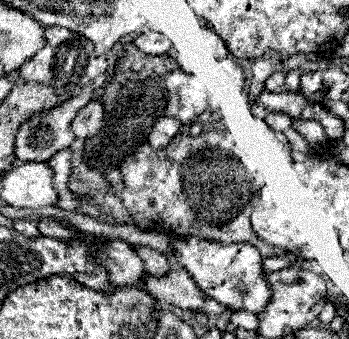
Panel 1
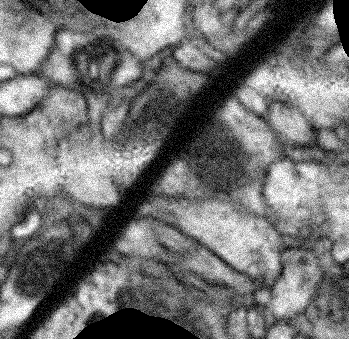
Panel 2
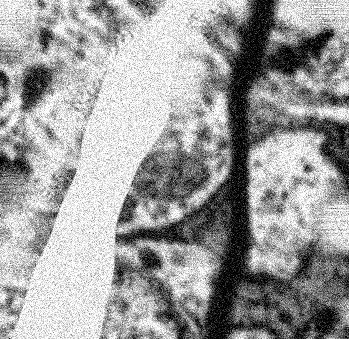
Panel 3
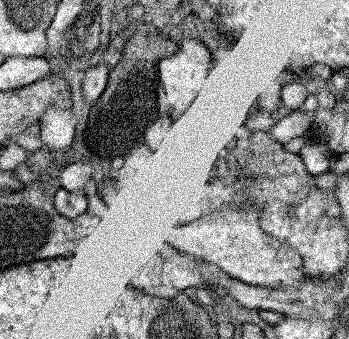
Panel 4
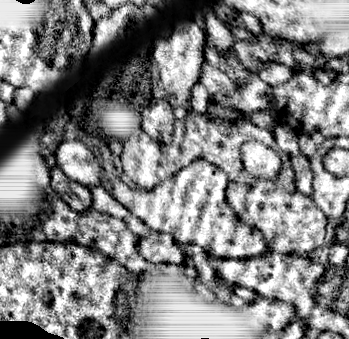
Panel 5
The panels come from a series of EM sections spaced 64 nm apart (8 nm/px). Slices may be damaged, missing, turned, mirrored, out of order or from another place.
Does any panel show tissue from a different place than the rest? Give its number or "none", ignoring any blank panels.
3

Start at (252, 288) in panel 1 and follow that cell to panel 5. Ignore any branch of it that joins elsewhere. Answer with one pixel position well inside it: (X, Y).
(193, 207)

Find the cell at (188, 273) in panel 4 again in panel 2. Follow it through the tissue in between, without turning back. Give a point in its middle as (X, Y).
(133, 238)

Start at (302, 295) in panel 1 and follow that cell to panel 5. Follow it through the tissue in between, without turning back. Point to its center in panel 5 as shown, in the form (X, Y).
(268, 317)

